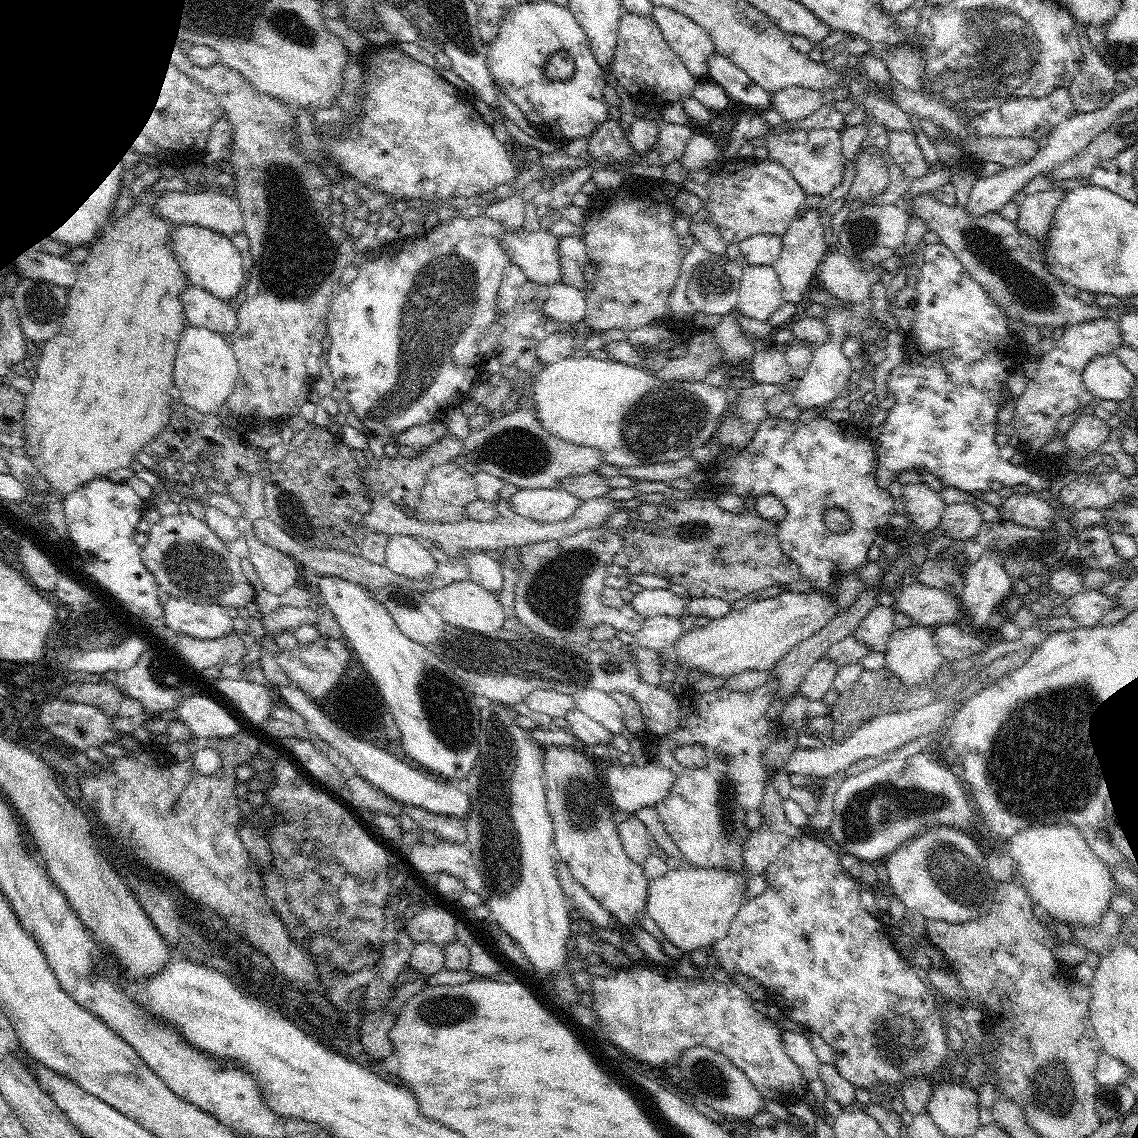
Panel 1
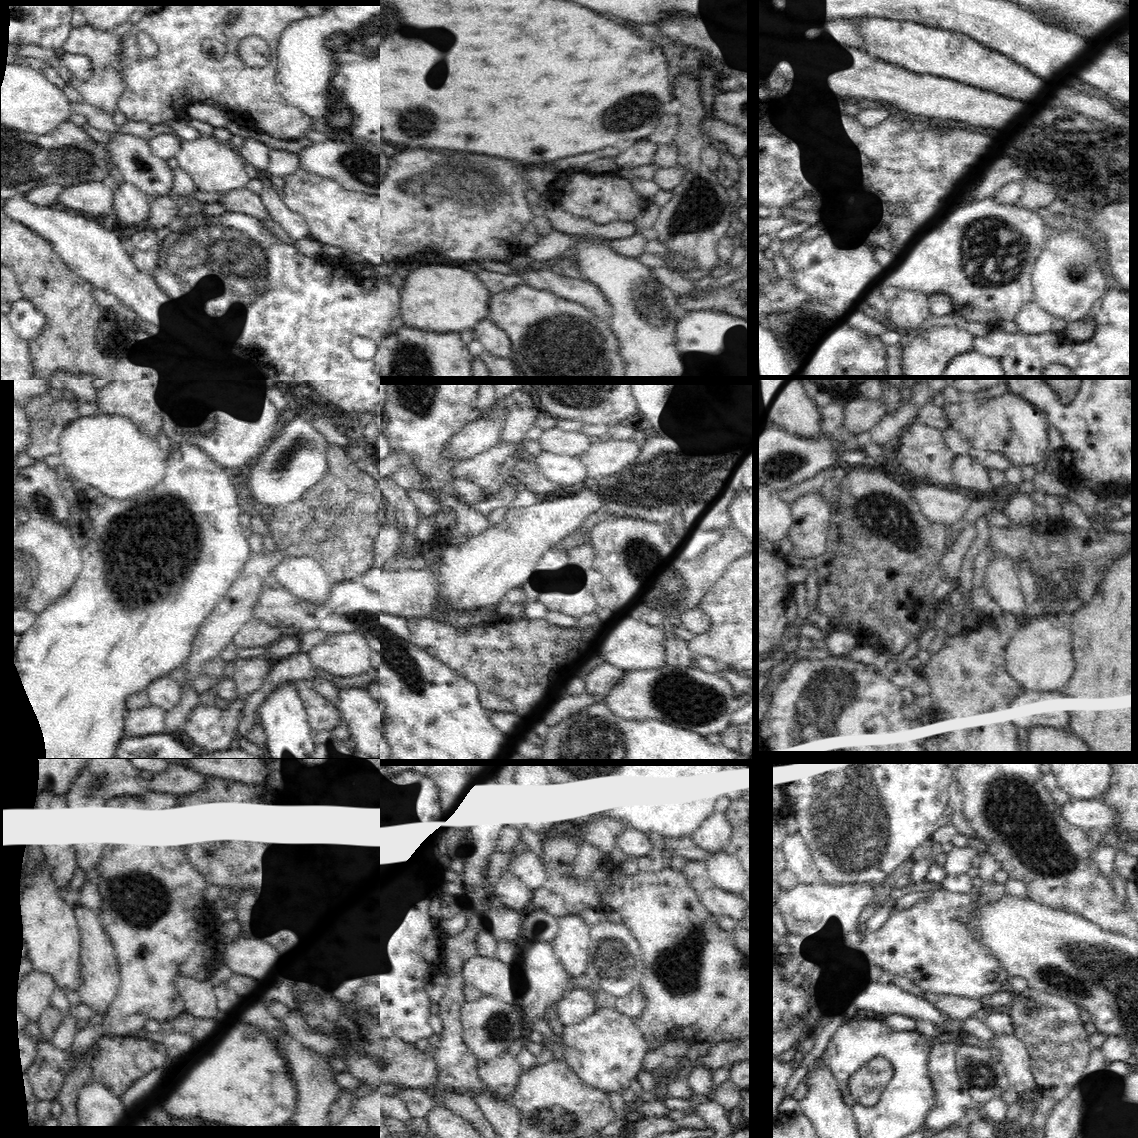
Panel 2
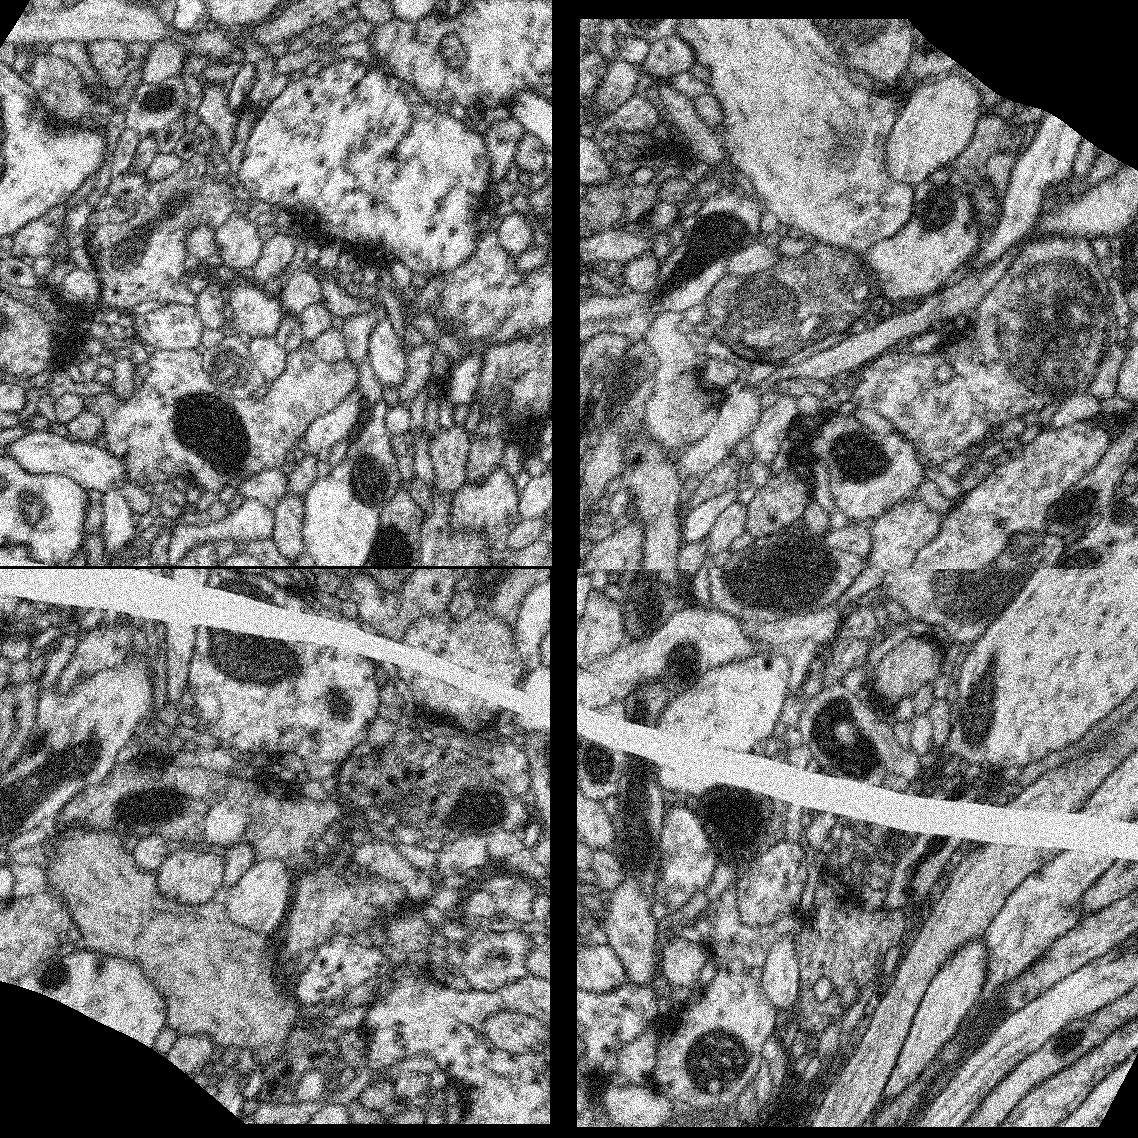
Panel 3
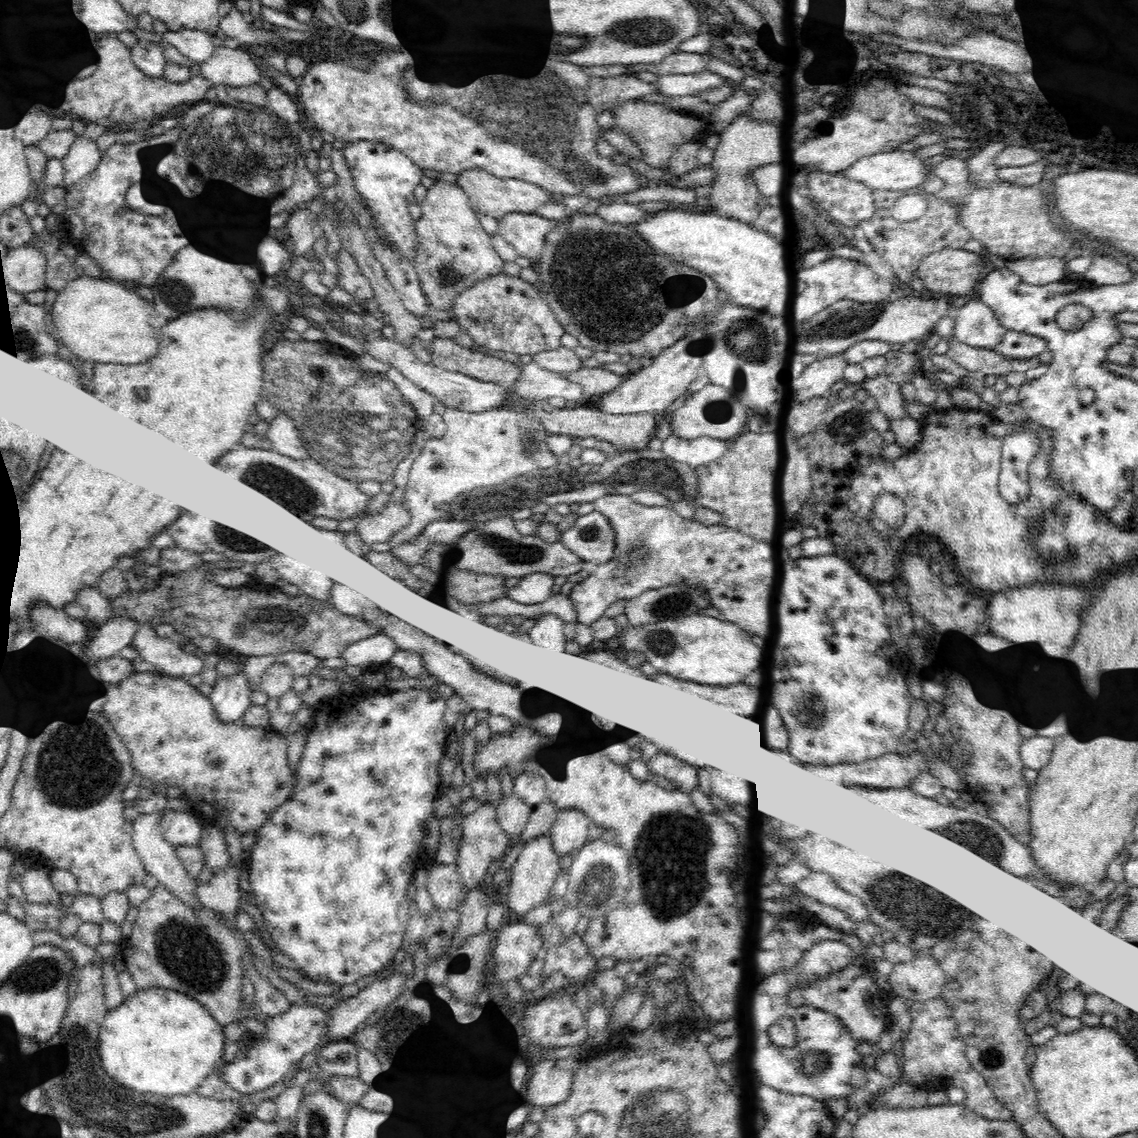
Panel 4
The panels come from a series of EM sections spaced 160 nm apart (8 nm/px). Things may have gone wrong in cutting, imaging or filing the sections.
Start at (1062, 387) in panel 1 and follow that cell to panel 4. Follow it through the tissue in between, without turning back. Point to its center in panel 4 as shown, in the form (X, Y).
(235, 775)

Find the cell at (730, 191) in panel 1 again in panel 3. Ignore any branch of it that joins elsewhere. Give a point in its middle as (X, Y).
(179, 326)

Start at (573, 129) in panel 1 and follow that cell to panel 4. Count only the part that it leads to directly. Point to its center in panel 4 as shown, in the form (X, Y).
(824, 1066)

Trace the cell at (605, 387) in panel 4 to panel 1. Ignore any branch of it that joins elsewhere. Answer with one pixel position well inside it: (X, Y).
(554, 703)

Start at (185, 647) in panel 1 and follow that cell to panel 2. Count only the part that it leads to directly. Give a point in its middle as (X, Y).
(923, 361)

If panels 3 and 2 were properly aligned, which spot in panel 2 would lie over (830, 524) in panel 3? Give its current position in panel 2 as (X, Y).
(487, 352)

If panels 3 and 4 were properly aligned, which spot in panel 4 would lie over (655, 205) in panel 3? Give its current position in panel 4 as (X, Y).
(251, 588)

